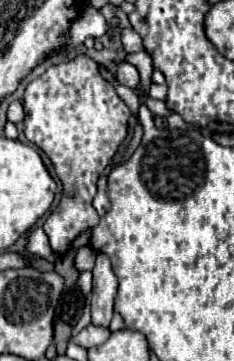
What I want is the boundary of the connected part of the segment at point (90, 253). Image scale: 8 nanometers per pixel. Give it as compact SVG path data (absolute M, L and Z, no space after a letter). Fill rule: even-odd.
M90 247L78 249L78 253L76 253L76 257L74 257L74 267L76 267L78 271L92 269L92 267L94 267L94 249L90 249Z

